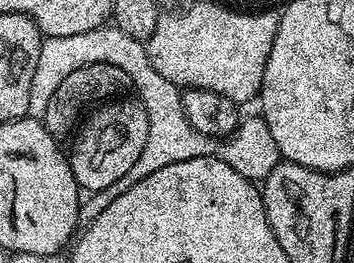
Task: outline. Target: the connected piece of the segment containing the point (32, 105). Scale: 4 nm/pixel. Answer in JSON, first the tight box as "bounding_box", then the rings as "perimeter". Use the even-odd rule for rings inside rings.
{"bounding_box":[28,25,281,203],"perimeter":[[[104,25],[97,29],[88,29],[86,33],[72,33],[69,37],[46,37],[41,45],[41,57],[37,57],[37,69],[33,72],[33,85],[29,85],[29,109],[28,116],[33,119],[42,120],[45,113],[45,105],[49,105],[49,97],[57,93],[57,85],[73,73],[73,69],[81,69],[85,65],[94,63],[108,63],[117,65],[125,69],[129,77],[134,94],[141,100],[147,116],[149,117],[149,133],[145,141],[145,149],[141,149],[141,157],[121,177],[121,181],[113,181],[109,189],[101,193],[103,203],[113,201],[121,197],[137,181],[142,181],[149,177],[149,173],[157,173],[157,169],[165,169],[165,165],[174,165],[176,161],[189,161],[193,157],[205,157],[206,155],[216,155],[218,159],[223,159],[241,177],[252,181],[262,181],[273,173],[273,169],[281,161],[277,141],[273,141],[273,133],[269,133],[269,125],[263,120],[262,114],[254,113],[248,117],[240,118],[239,126],[234,135],[226,140],[222,147],[222,142],[216,141],[212,136],[205,133],[197,133],[193,125],[189,125],[189,117],[185,117],[183,108],[183,91],[169,81],[166,77],[161,77],[149,59],[144,40],[129,37],[121,28],[114,25]]]}

